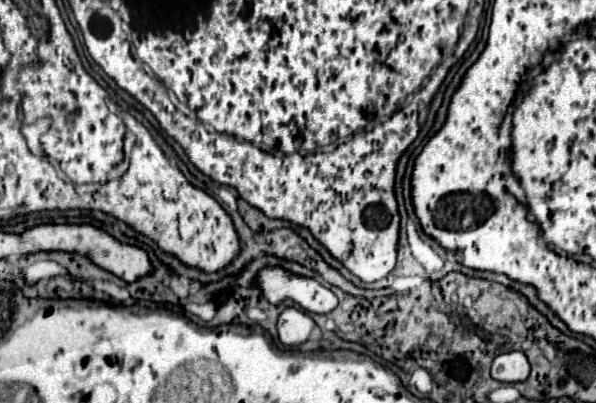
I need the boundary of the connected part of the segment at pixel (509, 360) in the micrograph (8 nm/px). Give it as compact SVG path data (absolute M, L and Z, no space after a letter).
M523 352L499 354L493 360L493 366L491 366L491 376L495 380L507 382L507 384L527 380L529 372L531 372L531 366L529 366L529 360L527 360L527 356Z

